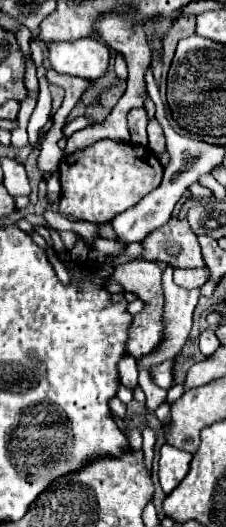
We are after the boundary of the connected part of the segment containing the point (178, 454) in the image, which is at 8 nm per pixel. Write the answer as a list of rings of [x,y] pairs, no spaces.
[[[164,445],[160,449],[160,485],[164,489],[164,493],[168,495],[170,491],[174,491],[180,481],[186,477],[188,469],[190,469],[190,461],[192,455],[188,455],[186,451],[180,451],[172,445]]]

